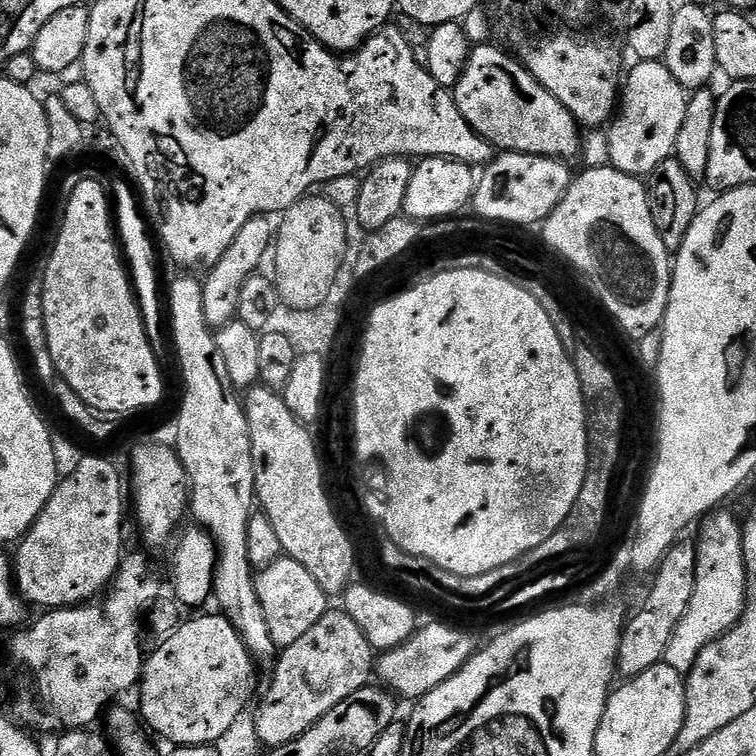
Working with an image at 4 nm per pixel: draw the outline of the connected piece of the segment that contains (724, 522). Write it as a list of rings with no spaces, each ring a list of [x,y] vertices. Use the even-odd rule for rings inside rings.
[[[716,510],[703,521],[704,529],[696,545],[696,581],[694,594],[678,630],[672,632],[670,646],[666,646],[663,663],[674,666],[682,674],[688,673],[694,666],[698,654],[710,642],[724,636],[740,620],[744,613],[744,604],[748,600],[748,579],[744,565],[744,534],[741,521],[735,520],[725,510]]]

